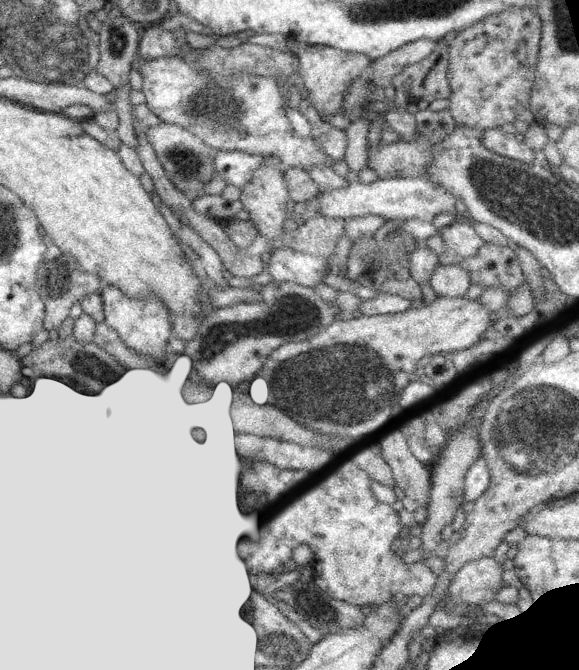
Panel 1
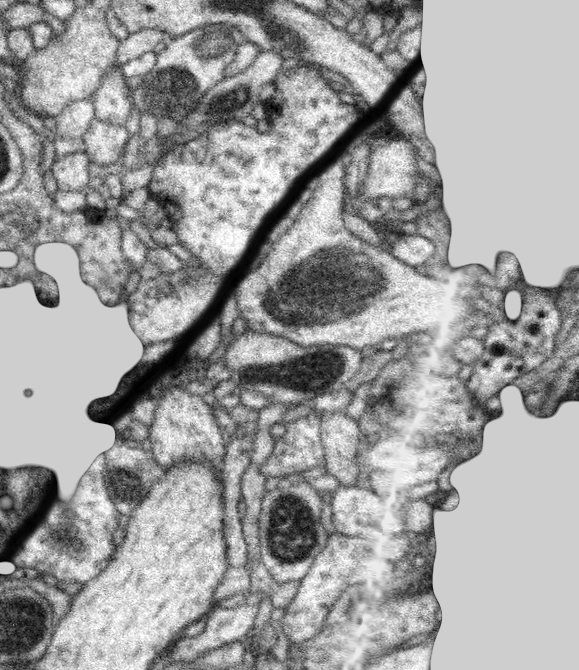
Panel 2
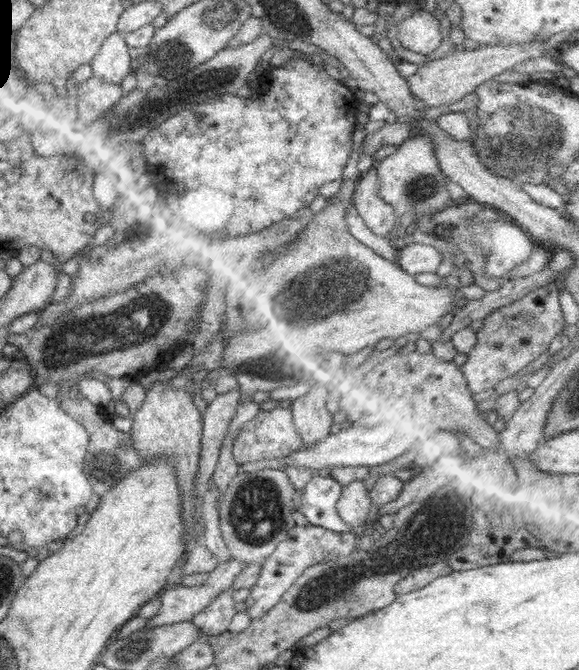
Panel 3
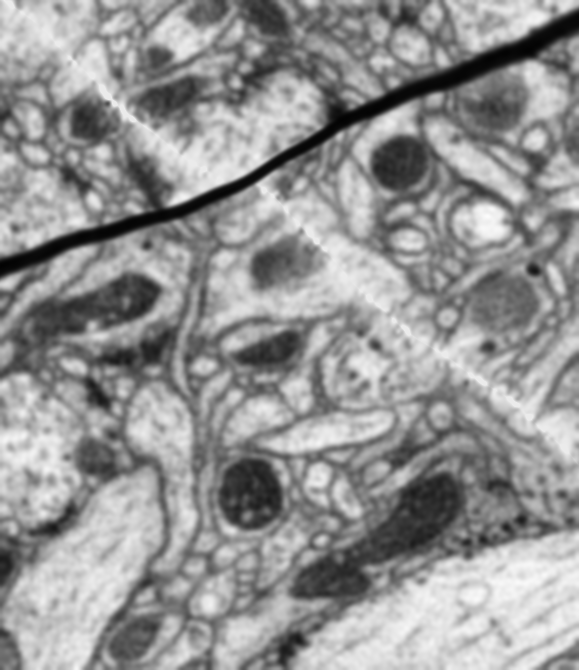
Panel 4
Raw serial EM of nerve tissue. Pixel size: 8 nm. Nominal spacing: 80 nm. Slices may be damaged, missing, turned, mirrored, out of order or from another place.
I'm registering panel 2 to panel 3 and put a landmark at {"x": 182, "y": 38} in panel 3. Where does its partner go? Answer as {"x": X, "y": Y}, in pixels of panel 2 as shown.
{"x": 181, "y": 67}

